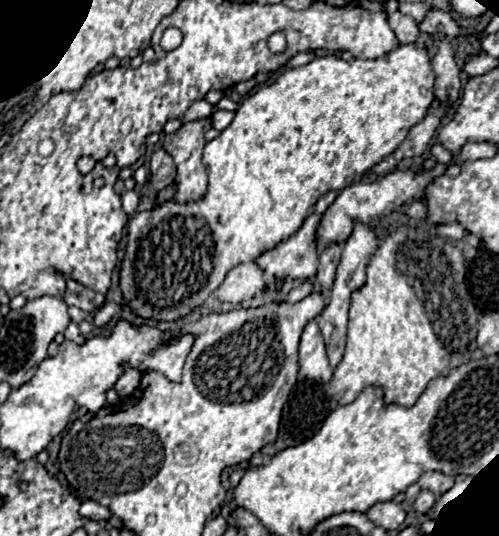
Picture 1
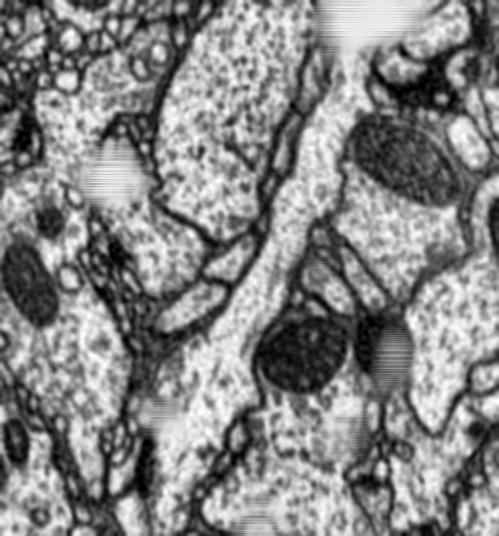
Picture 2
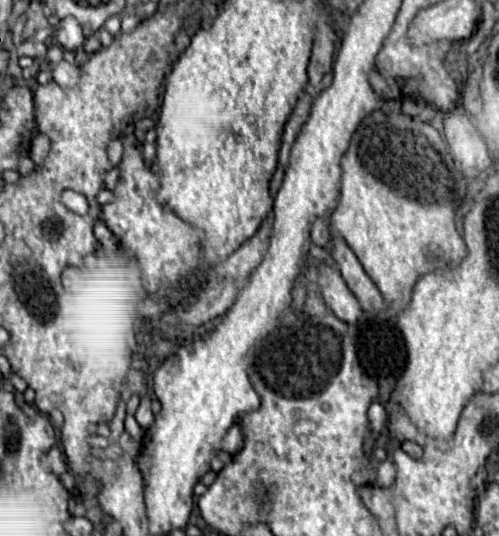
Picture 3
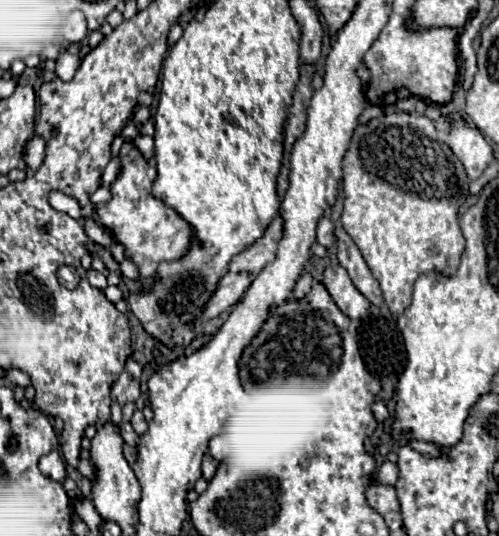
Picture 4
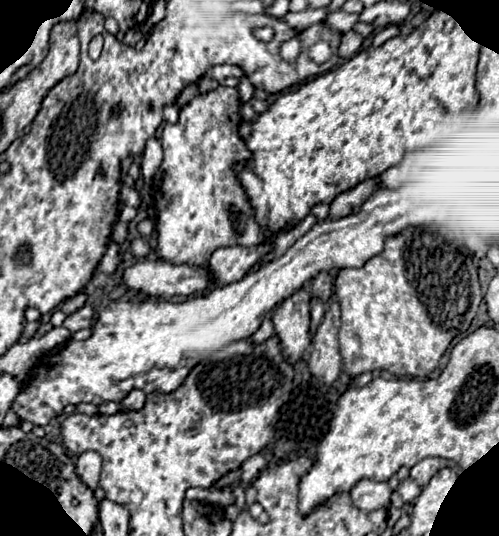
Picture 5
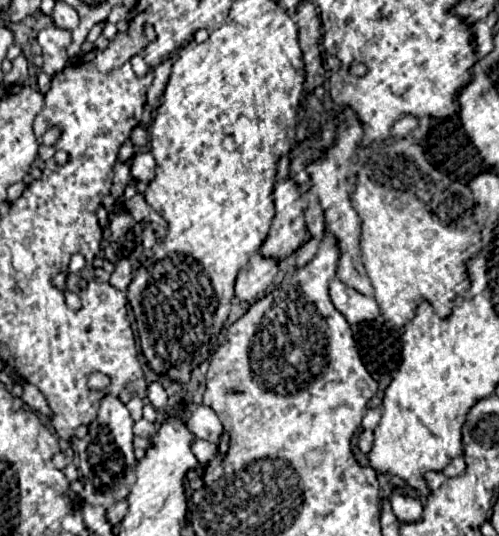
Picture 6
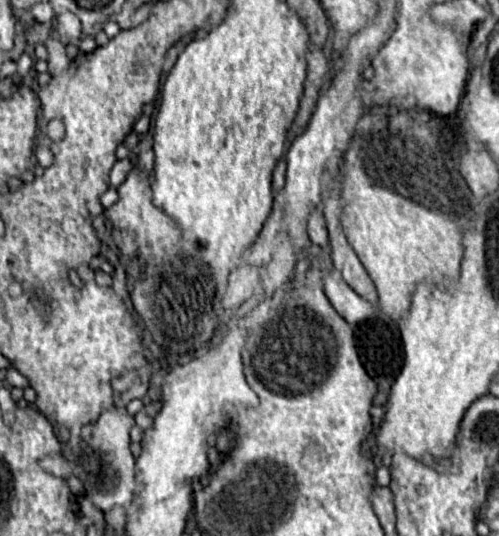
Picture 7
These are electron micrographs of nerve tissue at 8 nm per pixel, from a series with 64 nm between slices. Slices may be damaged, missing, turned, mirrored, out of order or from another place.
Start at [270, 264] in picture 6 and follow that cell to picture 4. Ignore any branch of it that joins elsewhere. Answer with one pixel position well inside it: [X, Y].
[233, 286]

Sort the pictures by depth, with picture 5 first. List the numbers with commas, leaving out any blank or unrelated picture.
5, 2, 3, 4, 7, 1, 6

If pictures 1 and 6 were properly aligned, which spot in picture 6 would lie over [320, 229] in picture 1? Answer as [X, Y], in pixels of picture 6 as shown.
[291, 198]

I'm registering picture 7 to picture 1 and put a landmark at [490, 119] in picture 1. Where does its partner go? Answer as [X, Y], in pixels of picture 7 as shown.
[359, 6]

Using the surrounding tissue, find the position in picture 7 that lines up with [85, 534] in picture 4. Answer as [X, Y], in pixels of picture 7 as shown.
[88, 530]

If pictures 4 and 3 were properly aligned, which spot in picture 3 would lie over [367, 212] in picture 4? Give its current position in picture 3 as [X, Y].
[362, 212]

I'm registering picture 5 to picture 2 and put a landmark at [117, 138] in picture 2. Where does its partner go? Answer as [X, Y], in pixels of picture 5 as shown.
[221, 86]

